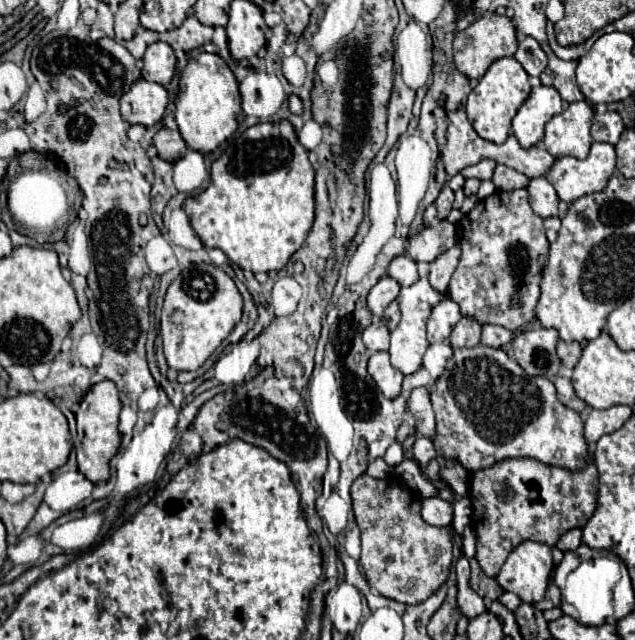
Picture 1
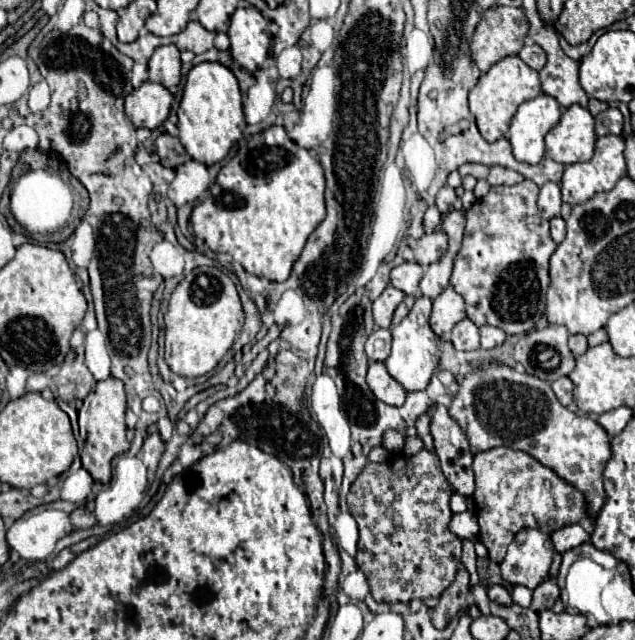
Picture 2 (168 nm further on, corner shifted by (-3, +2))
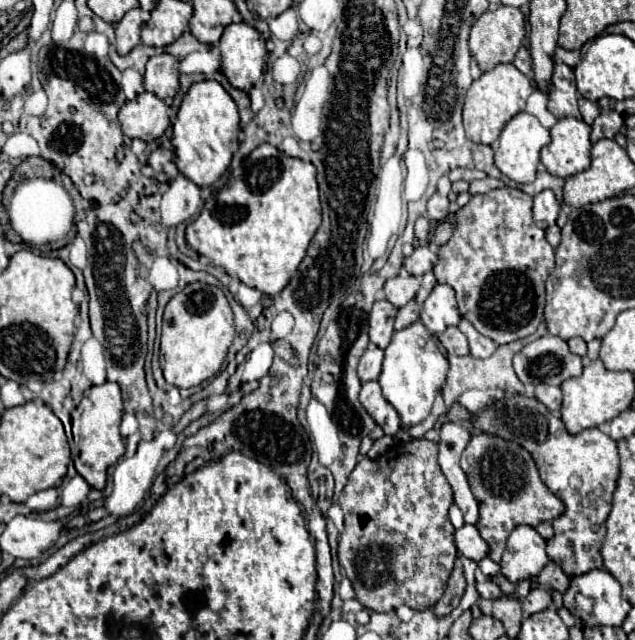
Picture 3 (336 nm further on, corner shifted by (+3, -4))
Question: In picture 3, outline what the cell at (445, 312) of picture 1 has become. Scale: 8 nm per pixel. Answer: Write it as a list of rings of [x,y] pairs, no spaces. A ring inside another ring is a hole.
[[[437,284],[423,304],[421,322],[431,334],[441,334],[447,326],[457,326],[459,320],[455,290],[449,284]]]

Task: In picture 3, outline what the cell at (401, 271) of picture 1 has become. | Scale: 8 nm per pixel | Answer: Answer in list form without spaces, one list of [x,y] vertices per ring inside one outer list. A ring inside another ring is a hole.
[[[399,274],[391,280],[385,282],[383,286],[383,292],[385,292],[385,298],[395,306],[395,308],[401,308],[405,306],[407,302],[411,302],[415,298],[419,290],[419,278],[411,276],[411,274]]]

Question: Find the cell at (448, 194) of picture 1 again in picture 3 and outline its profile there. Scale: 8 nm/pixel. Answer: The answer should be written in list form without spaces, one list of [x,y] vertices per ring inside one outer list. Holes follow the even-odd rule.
[[[435,192],[427,202],[427,218],[431,222],[443,222],[449,216],[449,200]]]

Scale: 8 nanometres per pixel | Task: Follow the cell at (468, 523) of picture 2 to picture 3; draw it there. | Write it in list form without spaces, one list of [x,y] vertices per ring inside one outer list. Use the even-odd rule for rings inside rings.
[[[465,524],[463,528],[459,528],[455,532],[455,544],[457,544],[457,550],[465,558],[471,558],[475,562],[489,556],[489,544],[481,538],[479,530],[475,526],[471,526],[471,524]]]

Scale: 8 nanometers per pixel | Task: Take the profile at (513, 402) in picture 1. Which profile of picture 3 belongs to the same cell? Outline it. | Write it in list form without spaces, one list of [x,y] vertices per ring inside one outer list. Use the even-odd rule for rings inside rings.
[[[529,396],[501,400],[489,410],[491,412],[477,414],[477,428],[525,446],[537,462],[543,484],[565,504],[565,512],[551,522],[555,534],[547,540],[547,556],[557,562],[569,578],[587,574],[595,568],[601,570],[605,520],[611,512],[611,498],[619,478],[617,442],[599,428],[589,428],[571,436],[559,418],[551,416],[539,400]]]

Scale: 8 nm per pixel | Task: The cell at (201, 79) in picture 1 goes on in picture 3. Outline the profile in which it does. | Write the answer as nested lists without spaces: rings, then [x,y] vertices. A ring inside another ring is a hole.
[[[215,80],[195,82],[185,94],[172,127],[171,144],[175,148],[179,172],[201,188],[215,184],[225,174],[233,152],[239,148],[239,112],[233,98]]]

